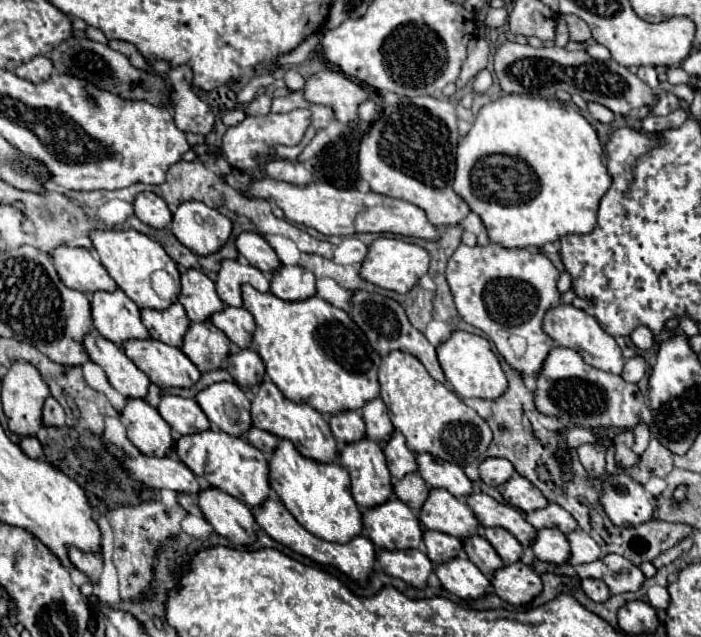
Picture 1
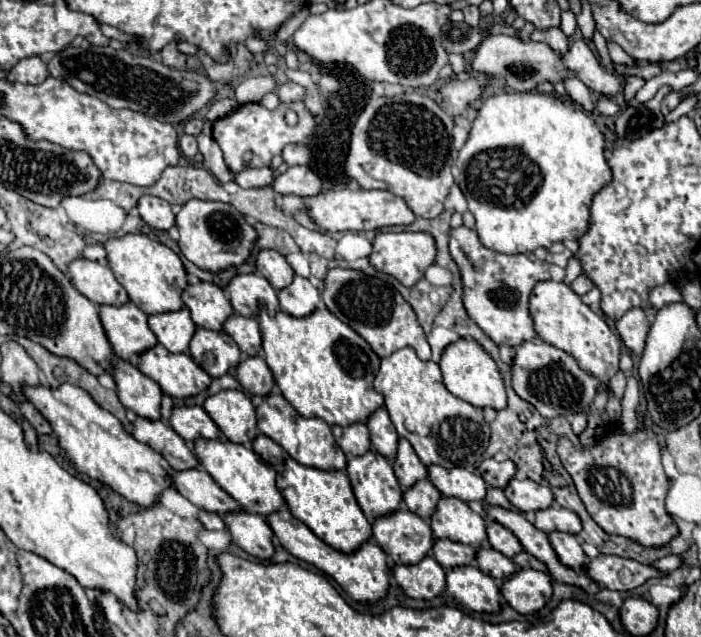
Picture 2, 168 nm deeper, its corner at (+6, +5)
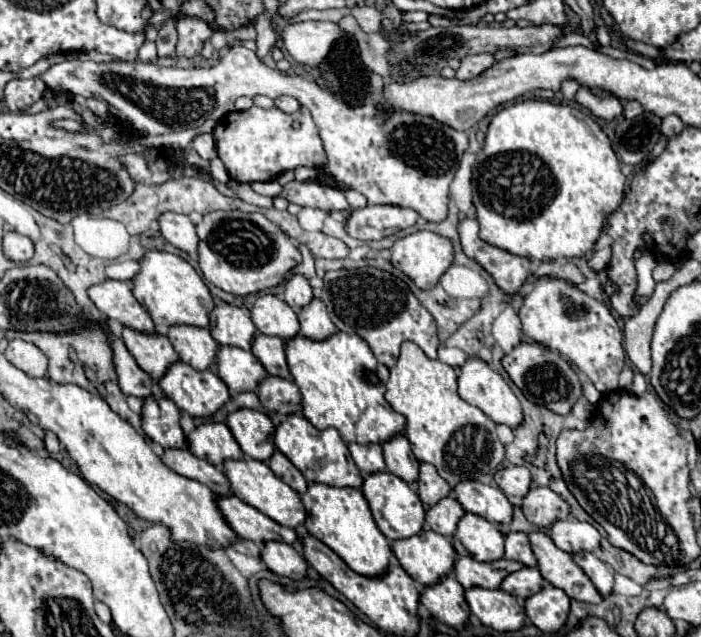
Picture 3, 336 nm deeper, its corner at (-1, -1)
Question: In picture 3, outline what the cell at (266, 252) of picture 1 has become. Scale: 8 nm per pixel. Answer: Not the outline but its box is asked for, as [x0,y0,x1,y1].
[283,274,313,308]

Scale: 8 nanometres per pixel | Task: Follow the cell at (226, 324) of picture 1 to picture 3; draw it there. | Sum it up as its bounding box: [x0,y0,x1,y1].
[251,332,289,378]

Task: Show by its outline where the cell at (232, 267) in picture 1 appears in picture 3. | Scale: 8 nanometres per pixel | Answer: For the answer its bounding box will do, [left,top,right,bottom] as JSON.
[251,294,299,338]

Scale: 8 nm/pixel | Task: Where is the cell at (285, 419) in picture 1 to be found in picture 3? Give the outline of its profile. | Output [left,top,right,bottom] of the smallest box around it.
[275,414,361,488]

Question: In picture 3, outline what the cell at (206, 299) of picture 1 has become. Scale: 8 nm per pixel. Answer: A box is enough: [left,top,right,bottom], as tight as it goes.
[209,302,257,350]

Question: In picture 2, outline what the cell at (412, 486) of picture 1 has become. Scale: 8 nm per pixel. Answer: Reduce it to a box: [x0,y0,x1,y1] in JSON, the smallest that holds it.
[404,478,442,520]

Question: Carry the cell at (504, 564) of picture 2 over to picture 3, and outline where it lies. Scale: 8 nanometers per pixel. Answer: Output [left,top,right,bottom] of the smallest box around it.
[501,568,541,600]

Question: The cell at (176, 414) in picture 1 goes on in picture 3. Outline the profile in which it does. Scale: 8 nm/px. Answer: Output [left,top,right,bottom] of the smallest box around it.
[187,422,243,466]

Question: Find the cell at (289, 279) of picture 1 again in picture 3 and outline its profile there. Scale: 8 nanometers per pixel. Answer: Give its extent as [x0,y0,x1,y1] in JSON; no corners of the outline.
[297,298,337,338]

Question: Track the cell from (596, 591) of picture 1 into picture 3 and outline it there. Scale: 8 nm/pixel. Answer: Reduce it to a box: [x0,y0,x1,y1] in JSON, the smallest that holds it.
[529,530,603,604]

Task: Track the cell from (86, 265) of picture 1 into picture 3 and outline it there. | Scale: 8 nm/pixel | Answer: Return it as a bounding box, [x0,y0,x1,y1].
[89,280,155,330]

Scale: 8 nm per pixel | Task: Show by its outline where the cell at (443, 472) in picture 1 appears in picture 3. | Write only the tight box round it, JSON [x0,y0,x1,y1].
[453,480,513,524]

